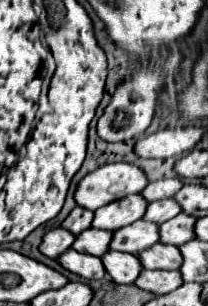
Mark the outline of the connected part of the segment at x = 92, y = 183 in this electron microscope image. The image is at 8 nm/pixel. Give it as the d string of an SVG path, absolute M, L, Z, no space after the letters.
M104 164L94 172L86 174L76 188L74 200L78 206L96 210L108 202L120 200L128 194L138 194L146 188L148 178L138 166L132 164Z

